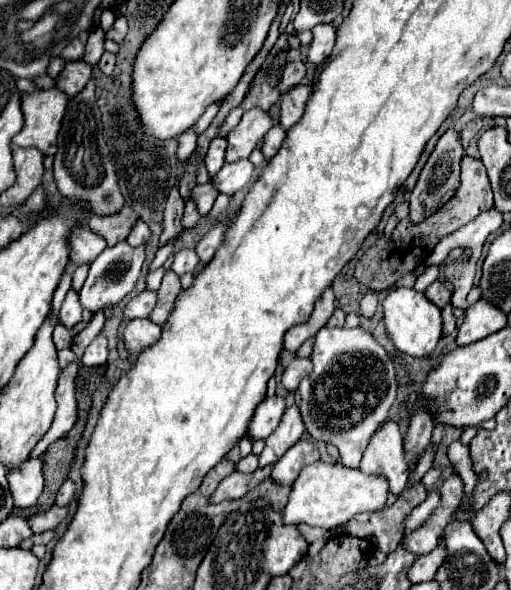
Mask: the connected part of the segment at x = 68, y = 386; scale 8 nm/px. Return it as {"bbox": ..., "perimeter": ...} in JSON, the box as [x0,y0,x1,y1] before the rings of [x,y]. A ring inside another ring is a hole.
{"bbox":[30,363,78,457],"perimeter":[[[70,363],[58,379],[58,387],[56,387],[56,403],[58,409],[54,413],[54,421],[52,427],[48,429],[48,433],[38,441],[38,445],[32,449],[30,457],[40,457],[44,455],[44,451],[50,447],[50,443],[54,443],[56,439],[64,437],[72,425],[76,423],[76,397],[74,397],[74,379],[76,379],[76,371],[78,365]]]}

